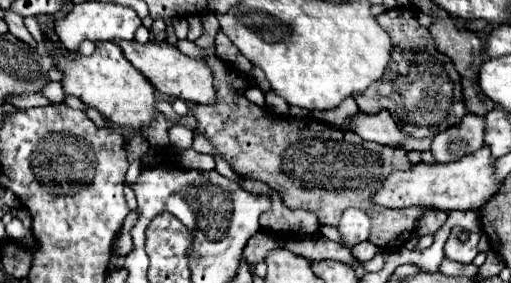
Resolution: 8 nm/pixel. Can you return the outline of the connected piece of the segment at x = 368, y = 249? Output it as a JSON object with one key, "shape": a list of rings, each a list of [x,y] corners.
{"shape":[[[364,241],[362,245],[356,245],[356,247],[352,249],[352,255],[354,255],[360,263],[364,263],[364,261],[370,261],[378,251],[380,251],[380,249],[378,249],[376,245],[372,245],[370,241]]]}

